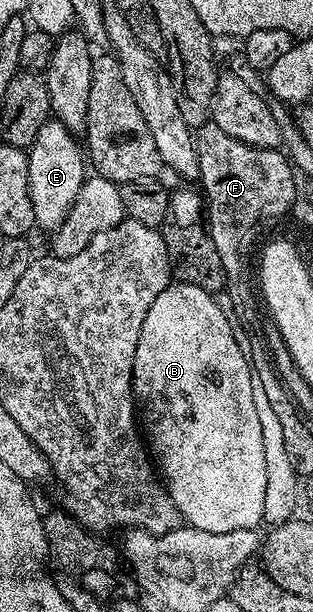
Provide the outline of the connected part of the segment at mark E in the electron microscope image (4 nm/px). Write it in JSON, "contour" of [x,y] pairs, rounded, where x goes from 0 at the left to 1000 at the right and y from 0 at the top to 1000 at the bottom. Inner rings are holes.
{"contour":[[[163,191],[131,204],[112,232],[86,247],[86,261],[93,263],[93,322],[105,328],[115,373],[141,371],[150,381],[173,381],[195,368],[195,361],[208,361],[233,328],[246,328],[246,315],[259,315],[259,302],[272,291],[268,242],[204,201]]]}

